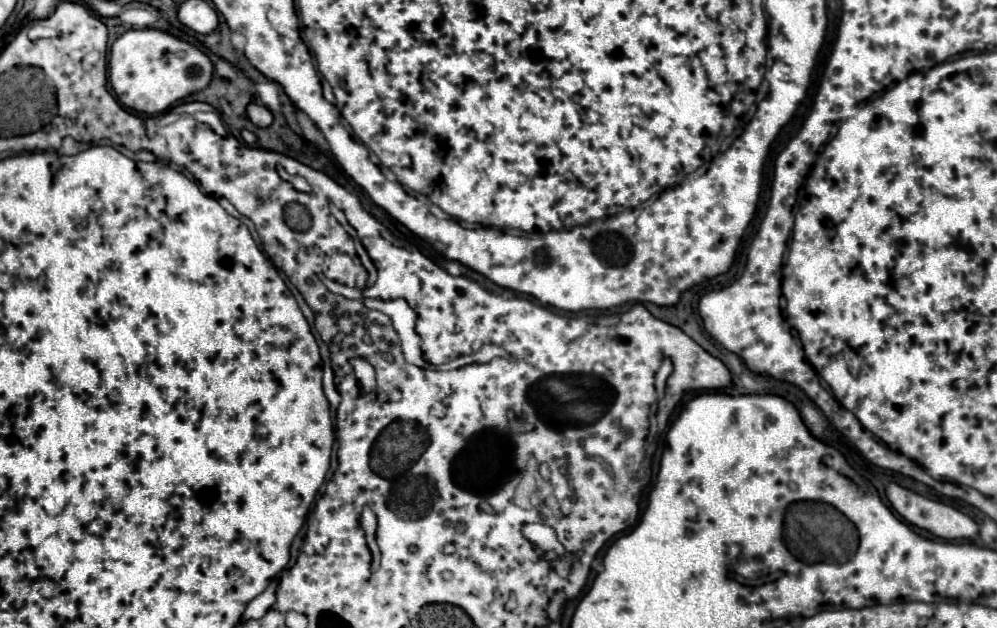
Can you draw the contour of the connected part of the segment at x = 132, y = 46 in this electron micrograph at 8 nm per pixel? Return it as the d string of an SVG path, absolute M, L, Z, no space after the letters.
M144 28L124 32L110 50L110 84L118 100L136 112L160 114L178 100L206 88L212 80L212 62L194 44L176 38L170 32Z

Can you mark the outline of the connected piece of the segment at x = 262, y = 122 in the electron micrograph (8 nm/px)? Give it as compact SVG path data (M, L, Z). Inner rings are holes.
M250 104L248 106L248 118L260 128L266 128L272 124L272 112L262 104Z

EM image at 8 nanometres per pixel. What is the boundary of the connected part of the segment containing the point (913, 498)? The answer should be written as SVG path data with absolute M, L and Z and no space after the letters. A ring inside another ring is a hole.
M890 484L886 488L886 496L892 504L892 508L906 520L910 522L912 526L920 528L920 530L926 530L942 540L972 540L978 536L978 524L968 518L966 514L958 512L956 508L948 506L948 504L942 504L942 502L934 502L934 500L928 500L924 496L918 496L906 488L900 488L898 484Z

